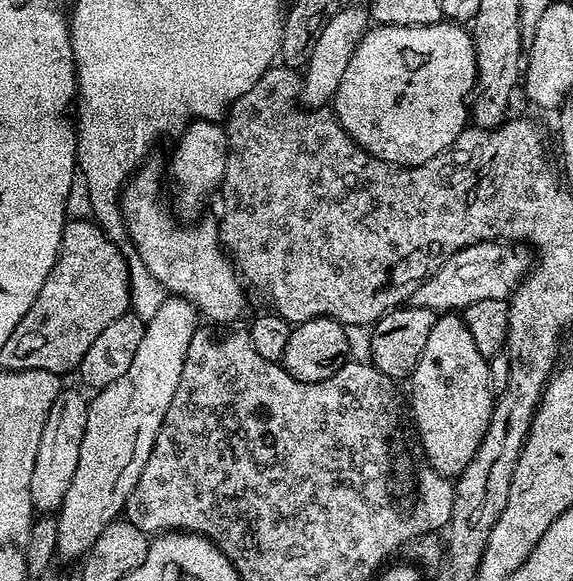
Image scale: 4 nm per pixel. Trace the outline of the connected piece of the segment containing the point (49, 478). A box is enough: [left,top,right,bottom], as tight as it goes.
[31,388,89,515]

